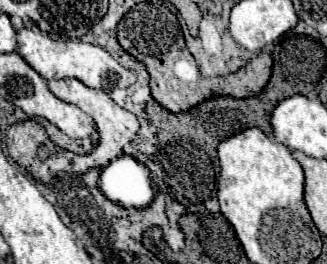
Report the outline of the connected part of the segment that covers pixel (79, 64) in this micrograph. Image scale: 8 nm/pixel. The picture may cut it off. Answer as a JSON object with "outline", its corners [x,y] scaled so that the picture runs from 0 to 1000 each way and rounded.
{"outline":[[[55,110],[49,133],[55,133],[55,201],[135,299],[232,292],[257,322],[312,337],[324,352],[349,330],[391,330],[416,307],[416,284],[404,269],[385,269],[330,193],[318,193],[300,170],[251,163],[251,155],[171,155],[153,148],[141,125],[98,117],[98,110]]]}

